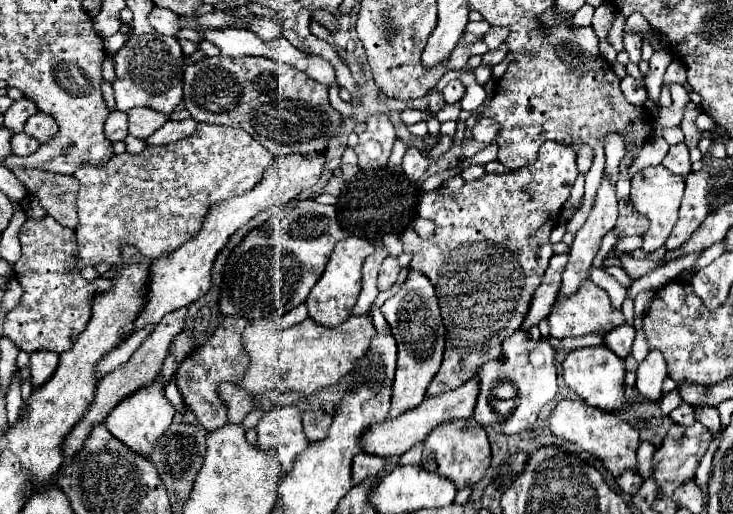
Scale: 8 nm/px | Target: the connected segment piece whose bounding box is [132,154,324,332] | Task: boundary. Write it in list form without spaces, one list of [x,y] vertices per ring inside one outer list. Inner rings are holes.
[[[320,154],[318,158],[310,160],[304,156],[282,156],[282,158],[274,158],[272,166],[266,170],[262,182],[242,194],[236,196],[232,200],[226,200],[224,204],[216,204],[210,214],[204,218],[202,230],[190,240],[186,242],[182,248],[178,248],[176,252],[172,252],[166,258],[160,258],[154,262],[152,270],[150,270],[150,282],[148,282],[148,292],[146,292],[146,304],[144,304],[144,312],[142,316],[138,316],[138,320],[134,320],[134,328],[132,332],[142,330],[148,324],[158,324],[162,320],[164,314],[174,312],[182,306],[192,304],[194,300],[202,298],[210,286],[212,286],[212,266],[216,256],[220,254],[220,250],[228,244],[230,236],[242,228],[244,224],[248,224],[254,216],[272,210],[272,208],[284,208],[288,202],[292,202],[300,192],[312,188],[322,172],[324,166],[324,156]]]

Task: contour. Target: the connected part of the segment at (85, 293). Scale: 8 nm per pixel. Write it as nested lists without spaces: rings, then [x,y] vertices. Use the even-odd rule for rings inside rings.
[[[28,218],[20,228],[20,244],[22,244],[22,256],[14,264],[16,278],[22,286],[22,298],[16,308],[12,308],[2,324],[2,334],[8,336],[22,352],[38,352],[38,350],[50,350],[56,354],[62,354],[72,348],[74,340],[80,336],[80,332],[86,328],[90,320],[90,300],[98,292],[108,292],[112,288],[112,280],[108,278],[96,278],[96,280],[84,280],[78,270],[74,270],[74,254],[76,254],[76,234],[70,228],[62,228],[54,218]]]

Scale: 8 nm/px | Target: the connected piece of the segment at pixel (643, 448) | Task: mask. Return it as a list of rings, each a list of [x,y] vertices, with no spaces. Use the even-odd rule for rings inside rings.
[[[642,442],[638,448],[638,470],[642,478],[650,478],[652,476],[652,456],[656,452],[656,446],[652,442]]]

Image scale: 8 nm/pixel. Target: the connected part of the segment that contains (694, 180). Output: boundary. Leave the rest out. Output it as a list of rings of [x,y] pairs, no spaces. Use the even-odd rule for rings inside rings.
[[[708,170],[690,172],[686,176],[686,192],[680,206],[680,218],[670,238],[666,240],[666,250],[680,248],[690,238],[690,234],[704,222],[710,212],[708,188],[712,186],[712,182],[714,178],[708,174]]]

